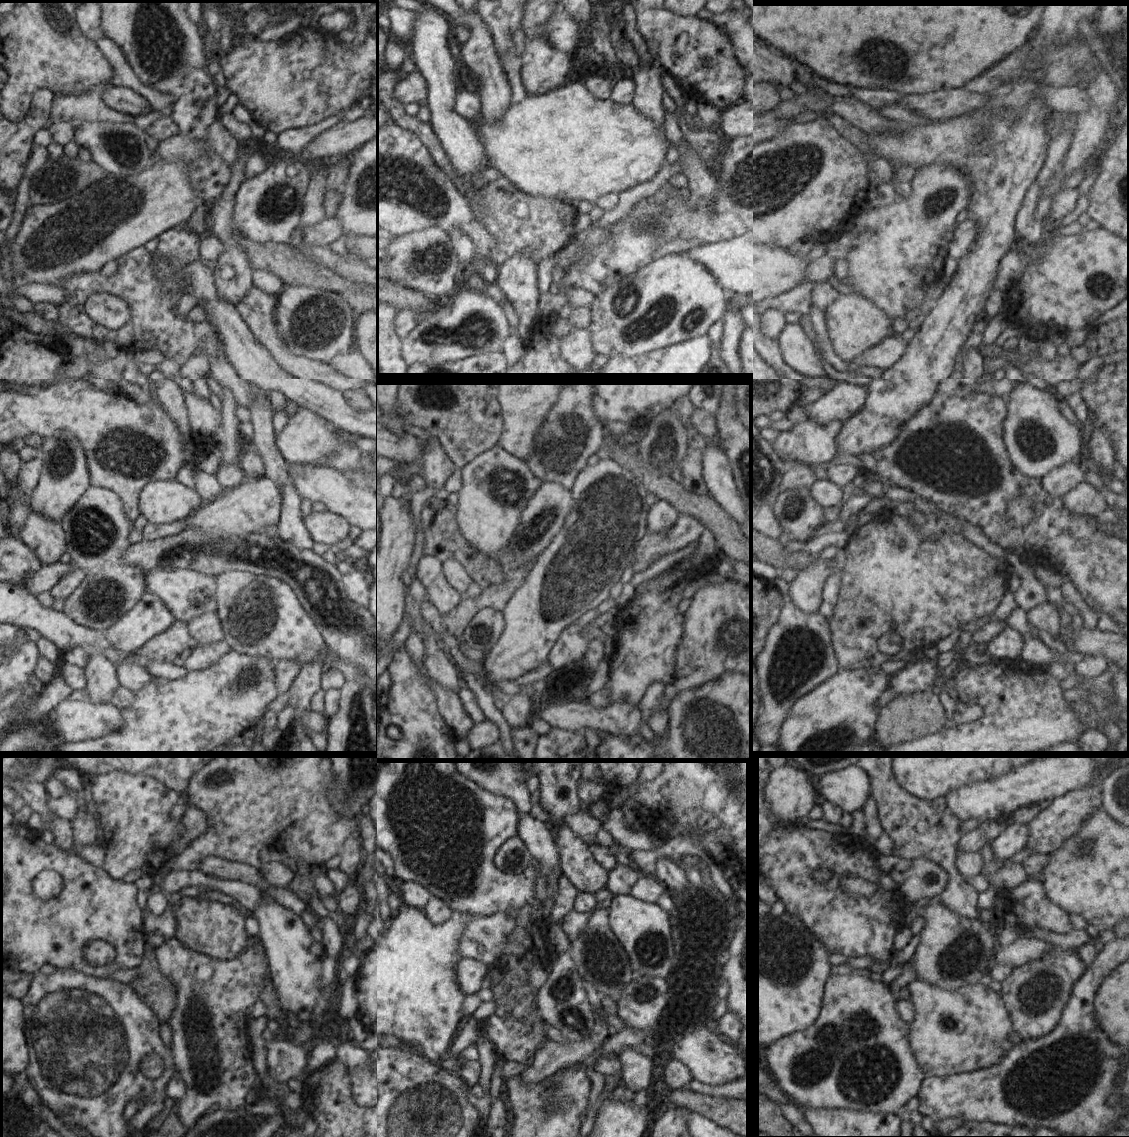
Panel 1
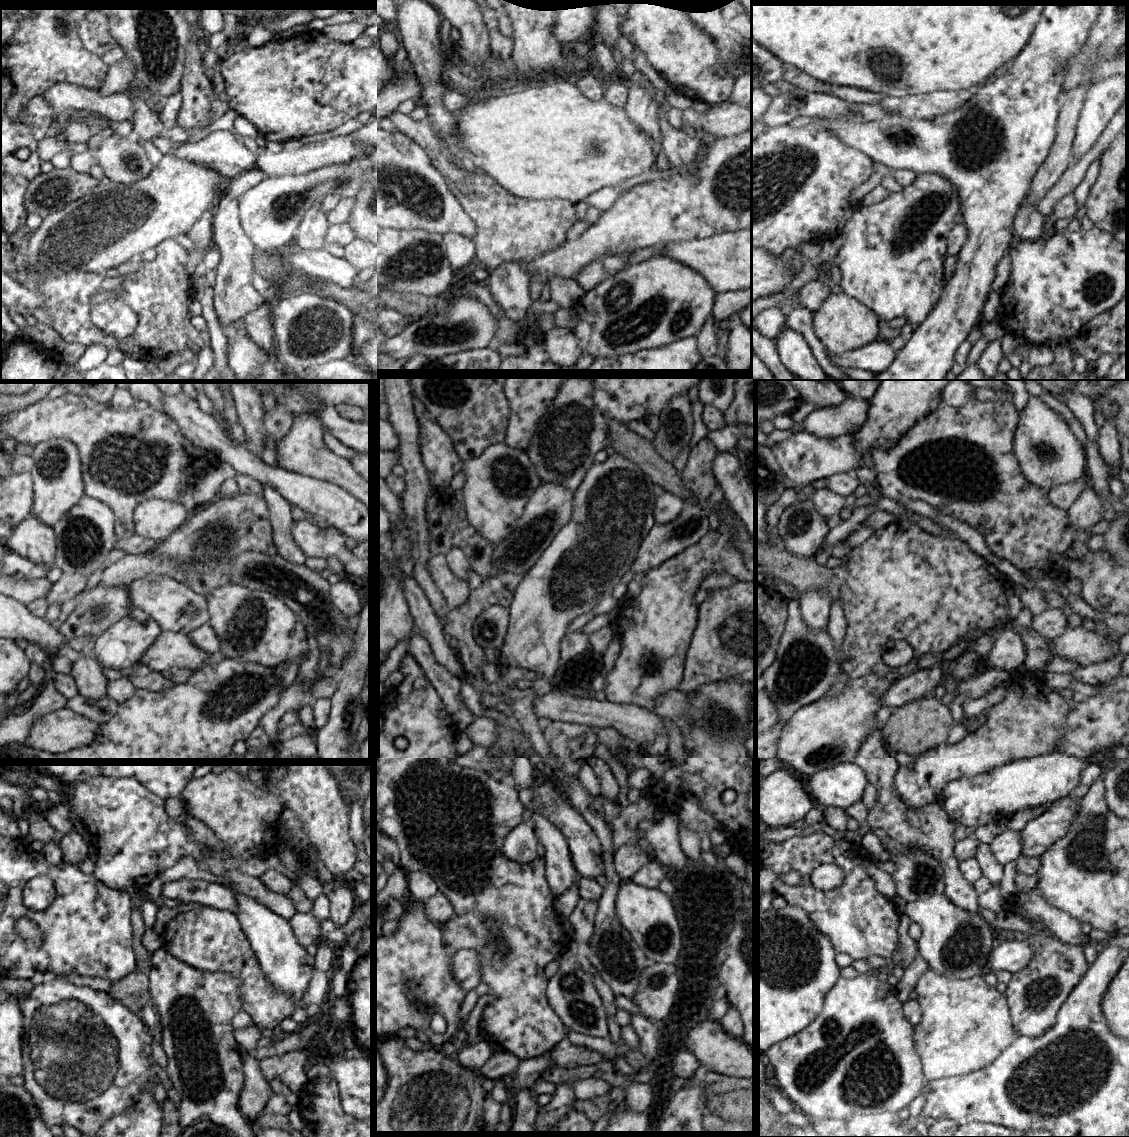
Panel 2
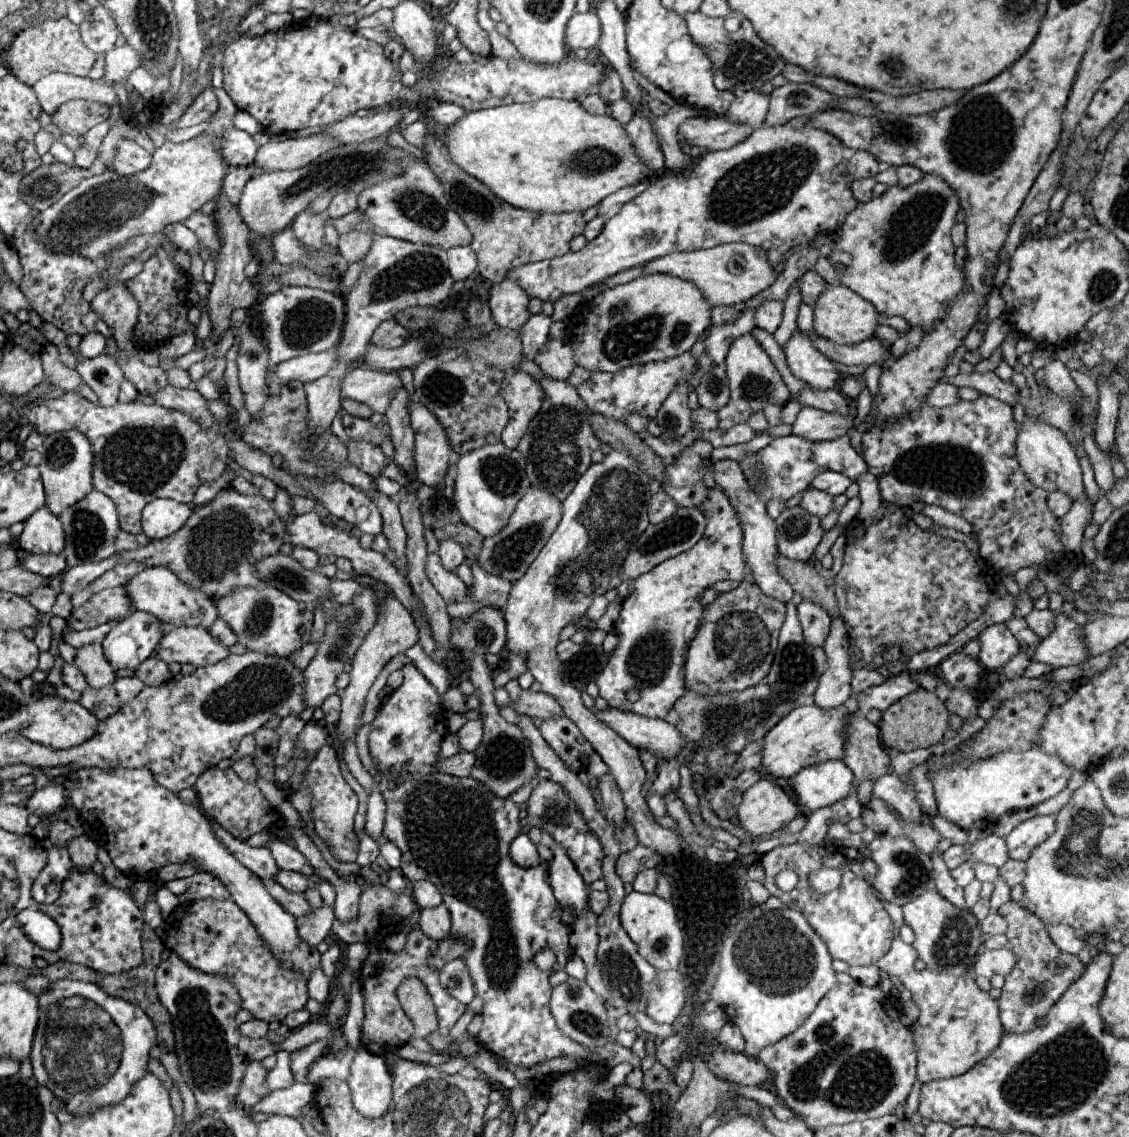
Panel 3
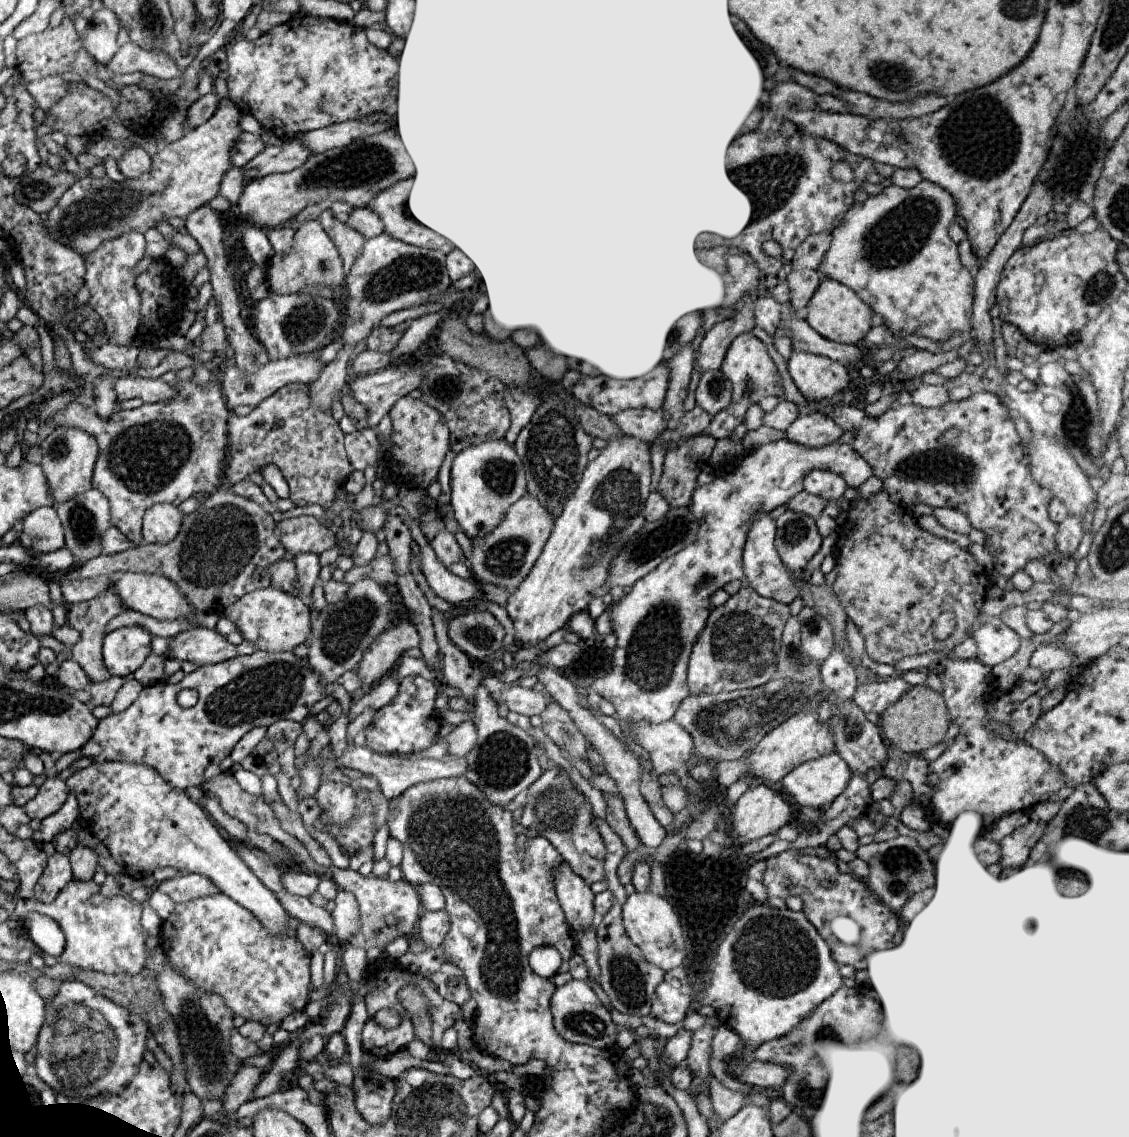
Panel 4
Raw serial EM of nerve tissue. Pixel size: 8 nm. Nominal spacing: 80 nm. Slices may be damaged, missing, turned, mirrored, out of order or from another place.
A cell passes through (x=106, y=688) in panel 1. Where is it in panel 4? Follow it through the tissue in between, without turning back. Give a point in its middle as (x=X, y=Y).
(x=91, y=618)

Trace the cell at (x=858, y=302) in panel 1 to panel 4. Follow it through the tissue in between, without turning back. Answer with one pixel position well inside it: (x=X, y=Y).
(x=836, y=313)

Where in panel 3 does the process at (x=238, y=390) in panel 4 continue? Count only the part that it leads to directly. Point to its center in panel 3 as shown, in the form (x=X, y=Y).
(x=304, y=369)

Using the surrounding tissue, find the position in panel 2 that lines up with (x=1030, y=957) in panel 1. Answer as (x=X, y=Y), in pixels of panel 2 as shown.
(x=1031, y=956)

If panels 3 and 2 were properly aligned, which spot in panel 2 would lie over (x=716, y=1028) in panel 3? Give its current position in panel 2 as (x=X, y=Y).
(x=715, y=1021)

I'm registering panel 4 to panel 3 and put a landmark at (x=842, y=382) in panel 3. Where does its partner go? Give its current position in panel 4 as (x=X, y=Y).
(x=842, y=382)

